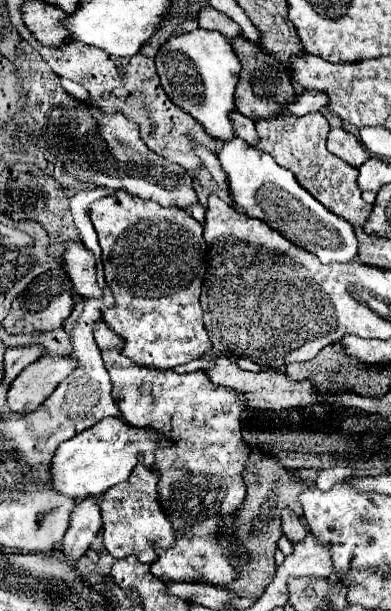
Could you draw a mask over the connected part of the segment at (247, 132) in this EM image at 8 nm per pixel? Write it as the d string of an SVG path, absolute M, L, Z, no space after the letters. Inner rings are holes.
M232 110L230 112L230 120L232 120L232 126L234 126L234 134L242 140L246 140L248 144L258 144L258 132L254 128L254 122L246 116L242 116L238 110Z

